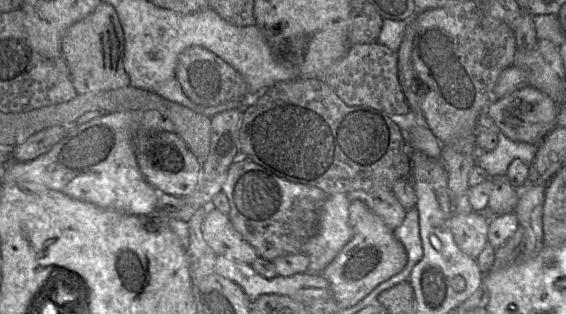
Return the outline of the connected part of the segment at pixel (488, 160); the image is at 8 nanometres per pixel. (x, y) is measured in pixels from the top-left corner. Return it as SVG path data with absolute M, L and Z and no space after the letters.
M501 132L497 133L497 140L492 151L477 150L476 165L486 170L488 178L505 175L514 159L530 165L537 153L537 145L513 141Z

